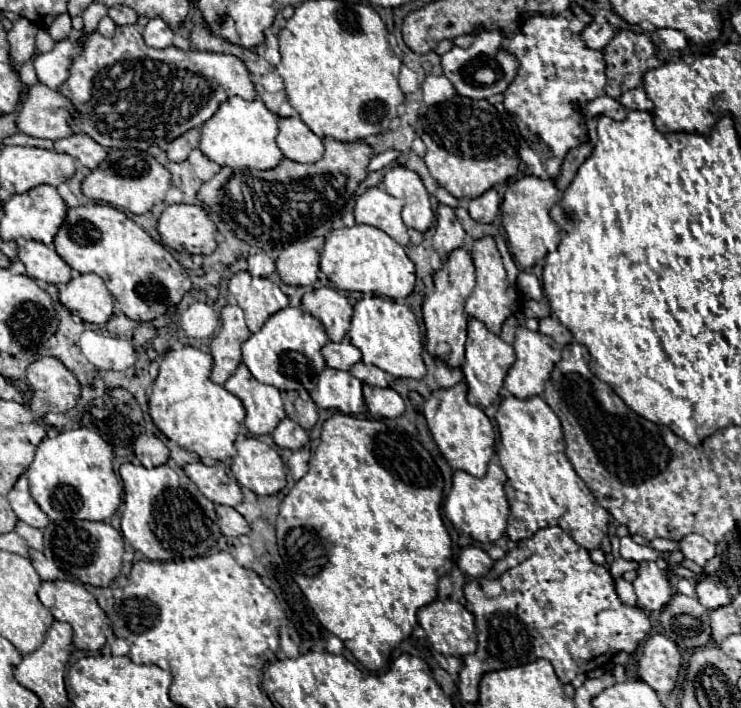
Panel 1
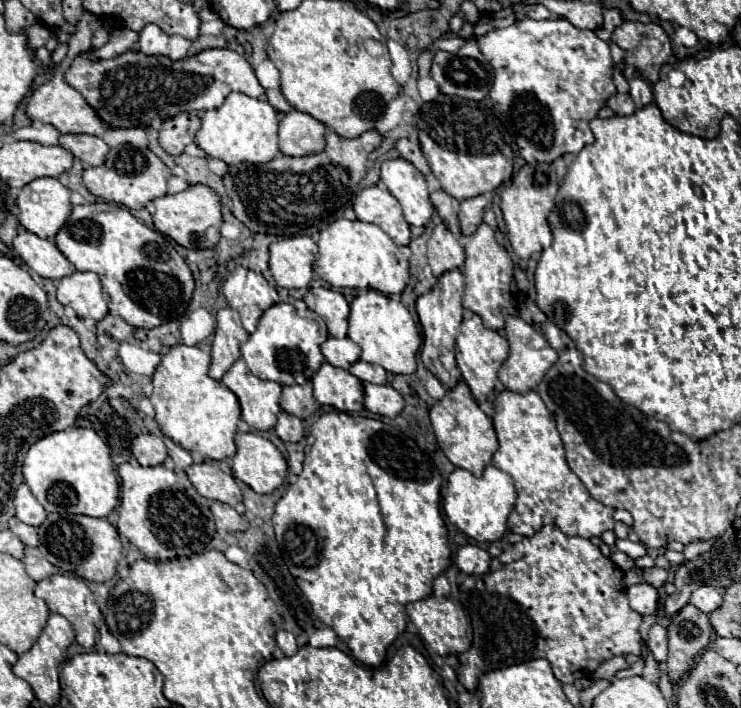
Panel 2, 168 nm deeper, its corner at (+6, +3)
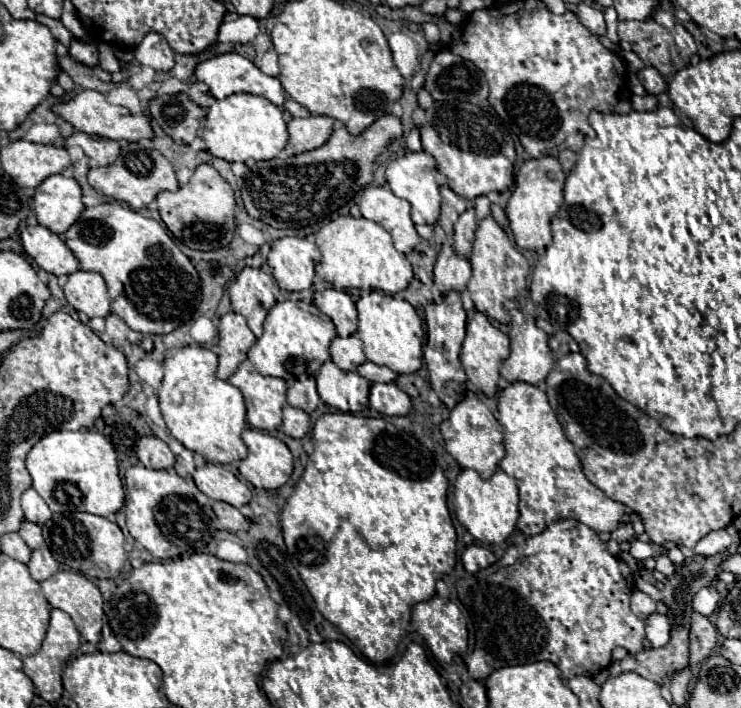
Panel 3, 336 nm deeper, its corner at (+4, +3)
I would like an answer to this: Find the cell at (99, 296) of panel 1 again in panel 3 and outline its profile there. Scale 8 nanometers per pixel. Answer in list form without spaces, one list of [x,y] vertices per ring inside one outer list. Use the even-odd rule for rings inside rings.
[[[75,271],[69,275],[69,281],[63,287],[65,299],[77,311],[87,317],[107,317],[109,315],[109,295],[105,281],[99,273]]]

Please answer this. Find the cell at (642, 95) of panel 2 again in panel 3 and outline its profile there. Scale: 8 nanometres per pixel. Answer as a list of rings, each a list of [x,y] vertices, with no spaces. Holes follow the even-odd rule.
[[[655,67],[641,69],[639,71],[639,77],[641,77],[641,83],[647,89],[647,93],[659,95],[659,93],[665,93],[667,91],[667,81],[663,79],[663,75],[659,75],[659,71],[655,71]]]

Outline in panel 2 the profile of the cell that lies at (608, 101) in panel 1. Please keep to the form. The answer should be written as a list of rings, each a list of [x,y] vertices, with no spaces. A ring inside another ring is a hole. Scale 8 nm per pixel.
[[[615,93],[613,97],[607,99],[607,107],[615,113],[615,115],[631,115],[635,111],[635,103],[627,93]]]

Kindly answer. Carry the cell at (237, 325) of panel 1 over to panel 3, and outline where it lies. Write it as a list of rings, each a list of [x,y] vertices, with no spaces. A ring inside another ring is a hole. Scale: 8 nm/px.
[[[229,311],[227,315],[221,317],[221,321],[219,321],[219,369],[217,369],[217,377],[219,377],[219,379],[227,381],[227,379],[237,371],[239,363],[247,359],[247,351],[249,351],[249,347],[255,343],[255,339],[257,339],[257,337],[255,337],[253,331],[247,327],[247,321],[245,321],[243,315]]]

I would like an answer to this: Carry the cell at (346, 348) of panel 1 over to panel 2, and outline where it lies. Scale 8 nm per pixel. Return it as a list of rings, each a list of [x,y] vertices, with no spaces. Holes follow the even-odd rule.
[[[329,337],[329,339],[321,345],[321,353],[323,353],[325,361],[331,363],[333,367],[349,369],[349,367],[359,359],[361,349],[359,349],[349,337],[343,337],[343,339]]]

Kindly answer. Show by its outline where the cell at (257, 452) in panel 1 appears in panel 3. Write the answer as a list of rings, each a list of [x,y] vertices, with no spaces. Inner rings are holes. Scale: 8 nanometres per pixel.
[[[243,431],[249,455],[239,461],[239,473],[257,489],[279,489],[293,473],[293,455],[289,447],[268,432]]]

